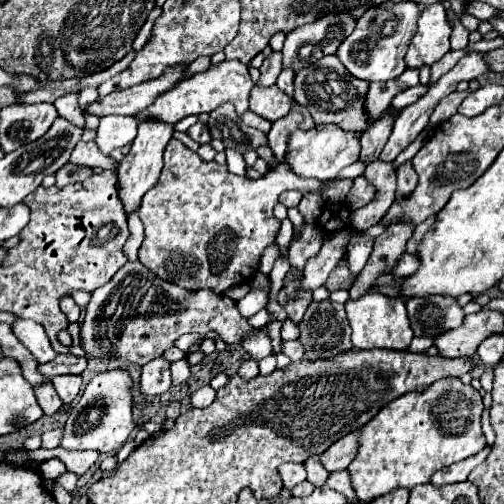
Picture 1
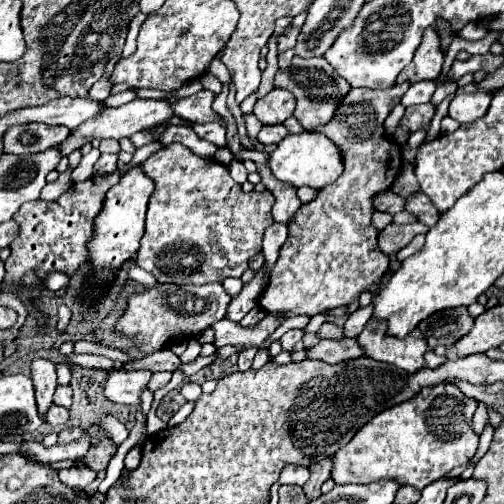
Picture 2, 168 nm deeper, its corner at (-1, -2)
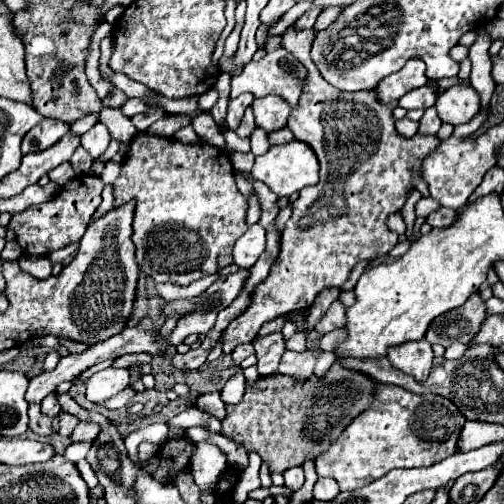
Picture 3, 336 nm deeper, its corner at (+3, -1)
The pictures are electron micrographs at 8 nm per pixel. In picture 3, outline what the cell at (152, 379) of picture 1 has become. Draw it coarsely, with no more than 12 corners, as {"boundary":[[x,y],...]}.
{"boundary":[[109,367],[87,381],[87,399],[103,403],[129,385],[129,369]]}

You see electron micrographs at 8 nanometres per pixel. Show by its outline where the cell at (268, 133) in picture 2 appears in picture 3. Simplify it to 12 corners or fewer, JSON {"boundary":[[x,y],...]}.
{"boundary":[[287,127],[269,133],[271,145],[293,141]]}

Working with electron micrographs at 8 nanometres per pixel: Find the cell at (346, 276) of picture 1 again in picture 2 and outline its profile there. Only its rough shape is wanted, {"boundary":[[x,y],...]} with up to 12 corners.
{"boundary":[[409,86],[351,88],[319,132],[345,150],[297,210],[259,300],[315,316],[387,272],[371,200],[401,148],[383,120]]}

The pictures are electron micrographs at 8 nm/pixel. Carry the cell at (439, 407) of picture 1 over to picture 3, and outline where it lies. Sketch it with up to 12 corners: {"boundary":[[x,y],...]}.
{"boundary":[[377,383],[315,457],[355,491],[457,453],[465,419],[441,395]]}

